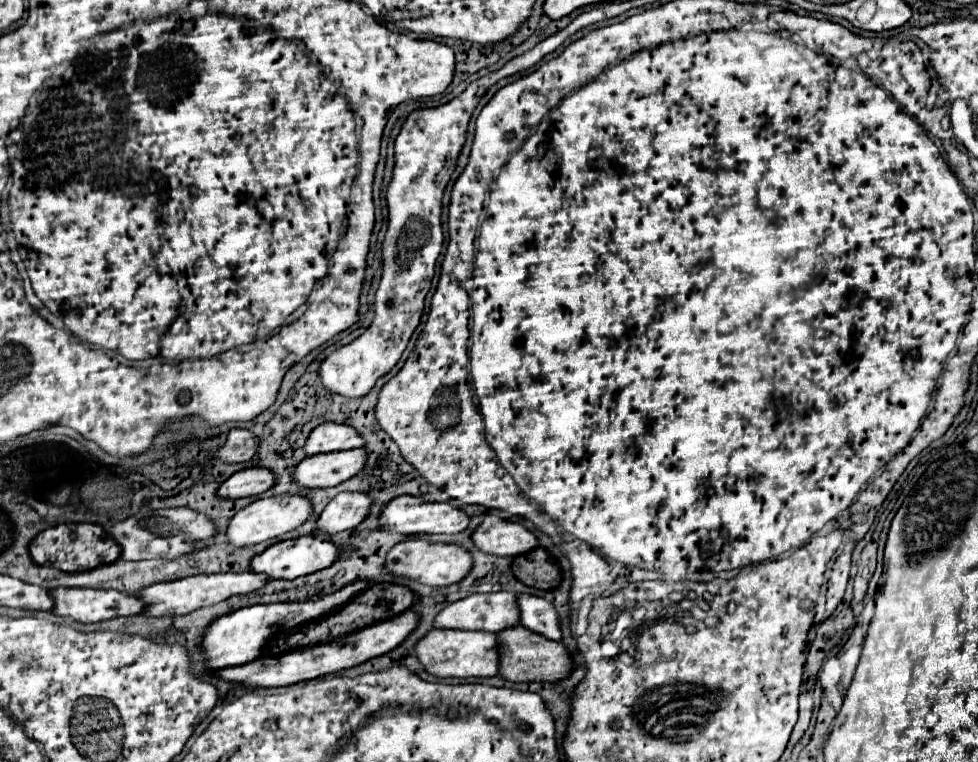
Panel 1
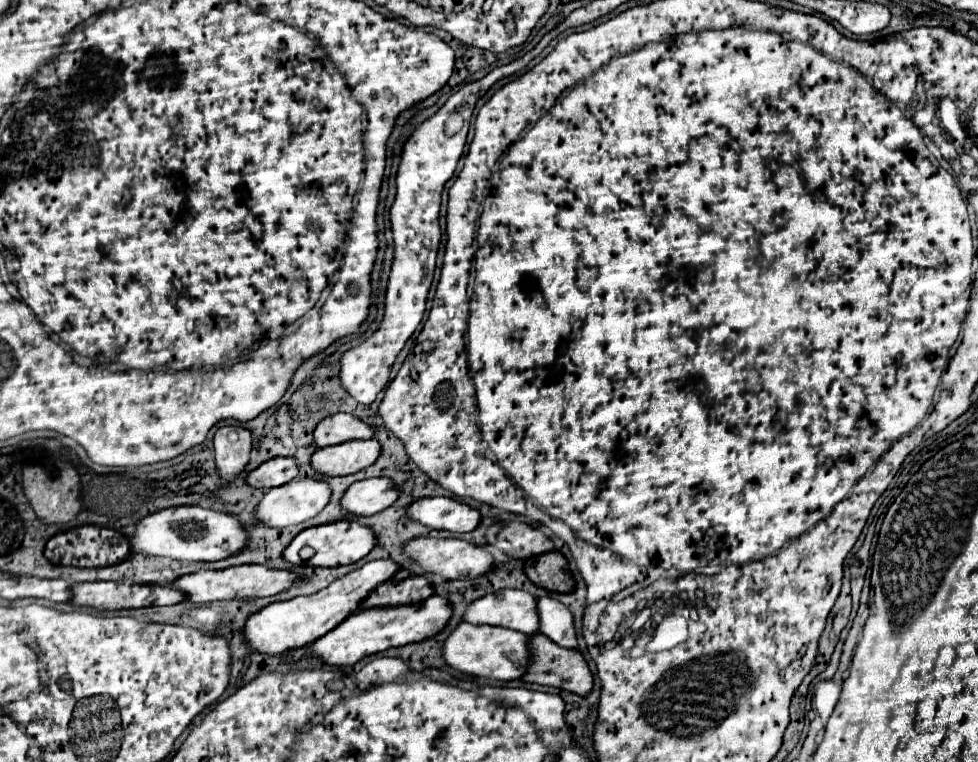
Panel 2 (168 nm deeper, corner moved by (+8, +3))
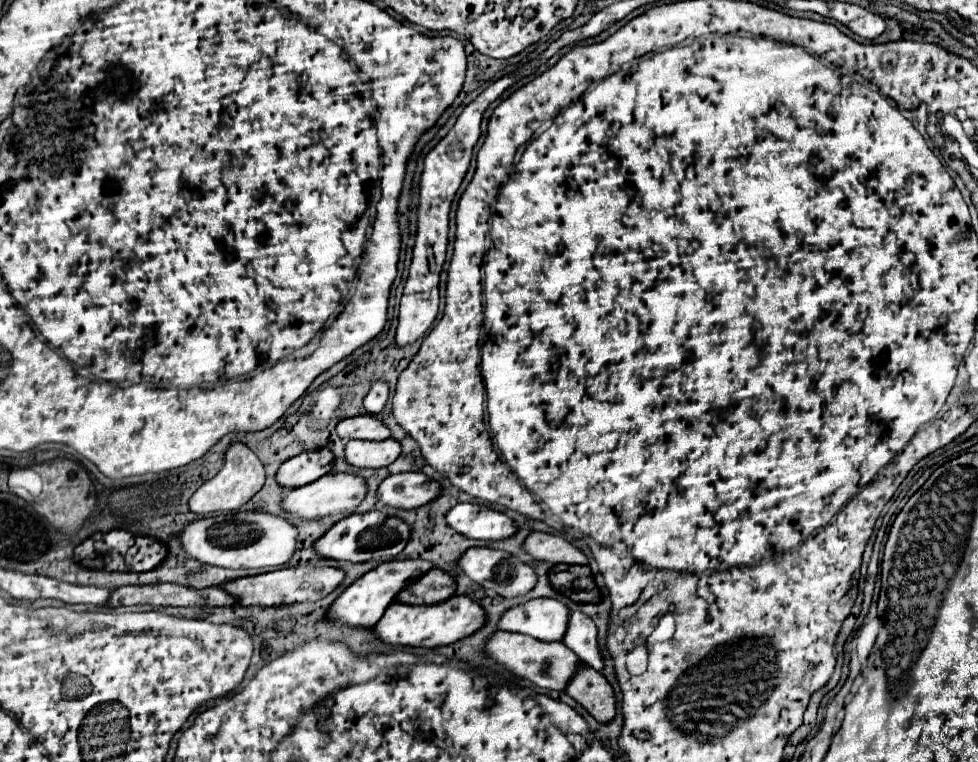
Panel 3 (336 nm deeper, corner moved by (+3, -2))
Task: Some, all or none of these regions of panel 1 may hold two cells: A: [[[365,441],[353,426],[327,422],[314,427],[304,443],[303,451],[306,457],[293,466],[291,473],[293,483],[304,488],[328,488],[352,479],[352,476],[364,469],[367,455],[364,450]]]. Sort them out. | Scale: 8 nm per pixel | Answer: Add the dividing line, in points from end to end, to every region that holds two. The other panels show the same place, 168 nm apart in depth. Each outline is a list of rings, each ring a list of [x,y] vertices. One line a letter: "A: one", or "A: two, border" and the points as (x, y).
A: two, border (362, 447), (314, 453), (306, 457)

